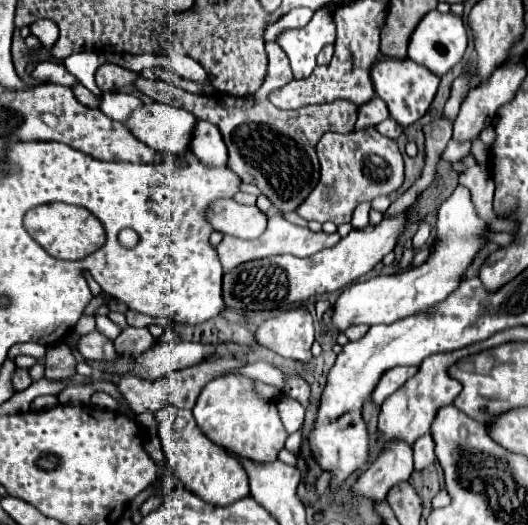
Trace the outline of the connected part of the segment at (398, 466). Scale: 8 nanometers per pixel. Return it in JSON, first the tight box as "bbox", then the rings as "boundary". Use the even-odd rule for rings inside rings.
{"bbox":[354,444,412,500],"boundary":[[[390,444],[356,480],[354,494],[370,500],[386,500],[386,494],[398,482],[412,474],[412,448],[406,444]]]}

